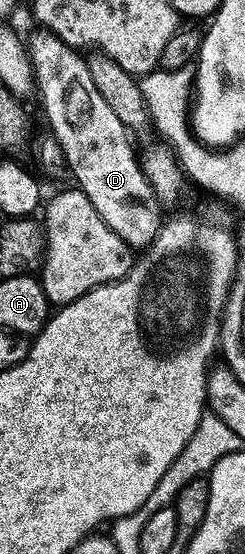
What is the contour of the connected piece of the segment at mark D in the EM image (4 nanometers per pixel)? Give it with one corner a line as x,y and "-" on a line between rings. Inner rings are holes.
39,28
36,31
31,38
31,44
29,42
34,85
37,87
37,95
43,101
43,110
51,121
51,130
55,133
56,140
63,145
63,154
71,165
71,174
80,182
76,183
89,196
109,228
113,228
113,232
117,232
117,236
121,236
121,240
125,240
132,251
142,252
159,234
161,217
159,218
158,208
160,209
161,203
140,166
140,155
137,152
135,154
135,148
131,144
132,135
106,104
101,93
97,92
93,76
90,75
88,59
71,47
64,46
55,35
48,34
46,30

